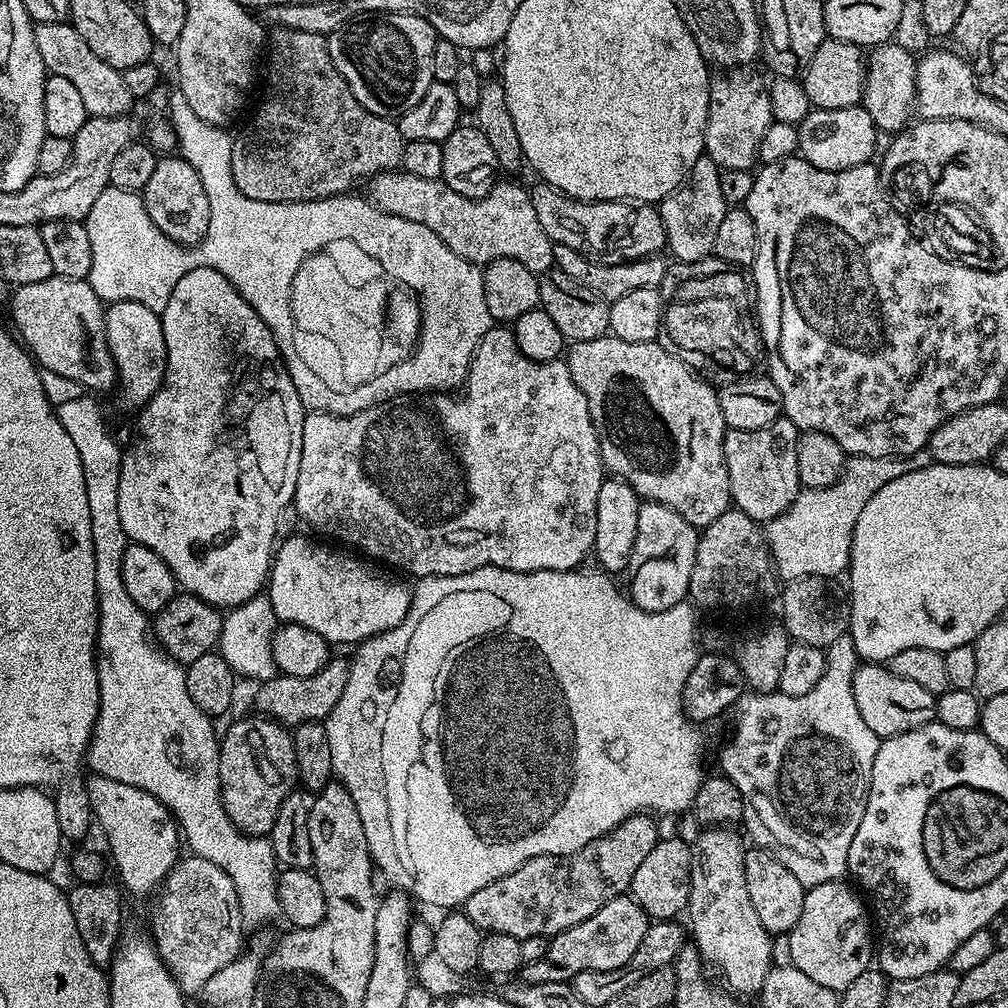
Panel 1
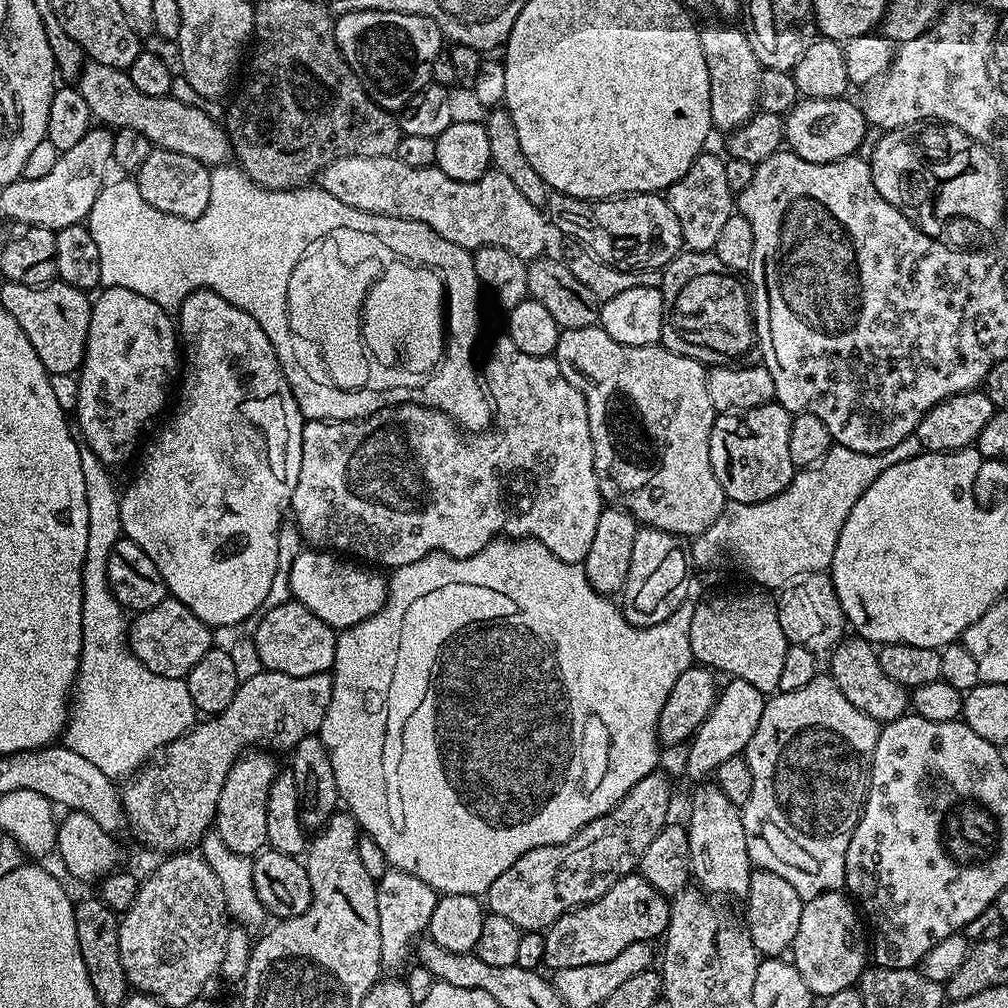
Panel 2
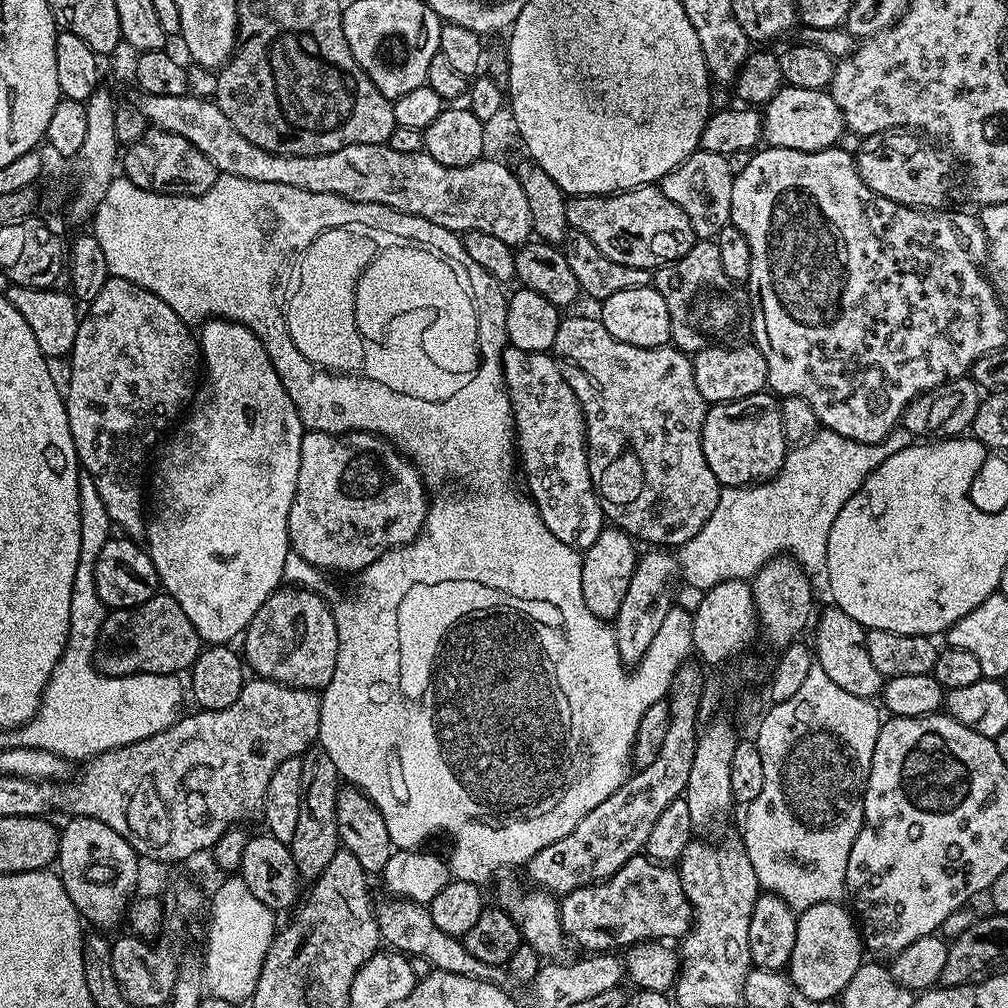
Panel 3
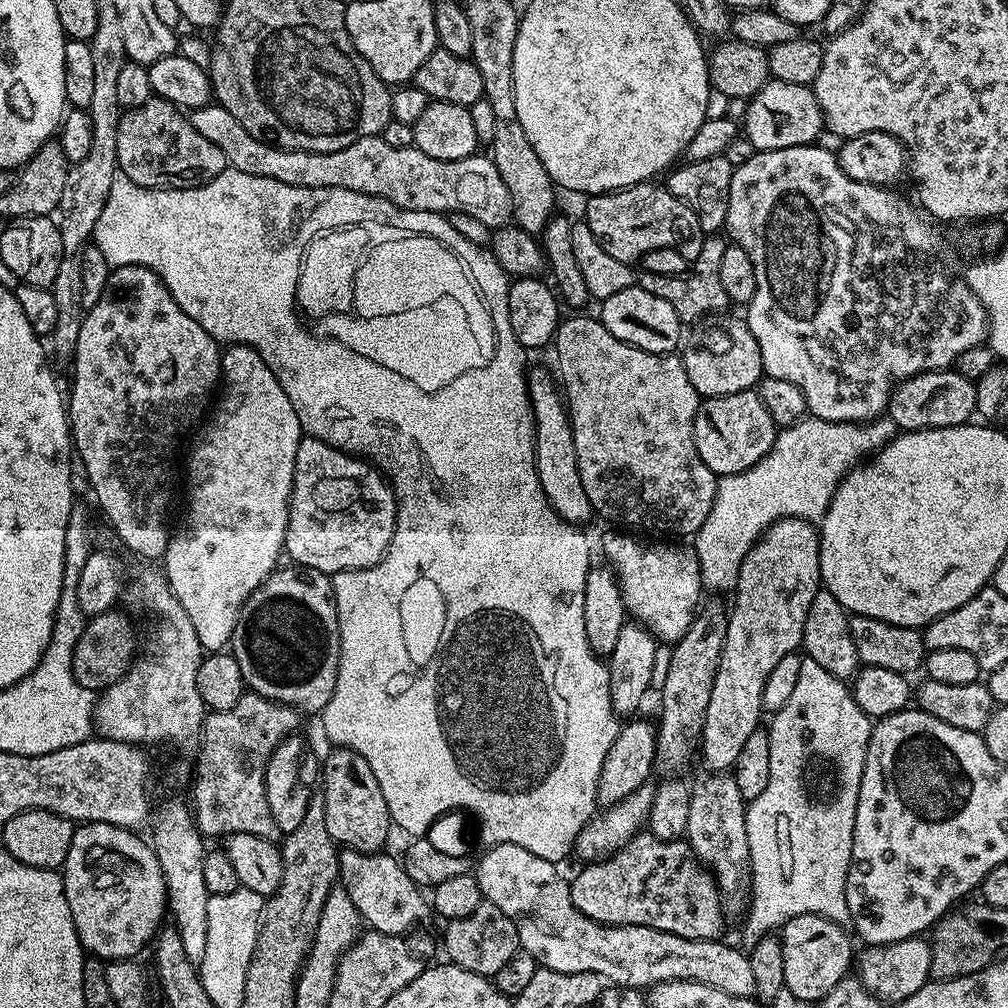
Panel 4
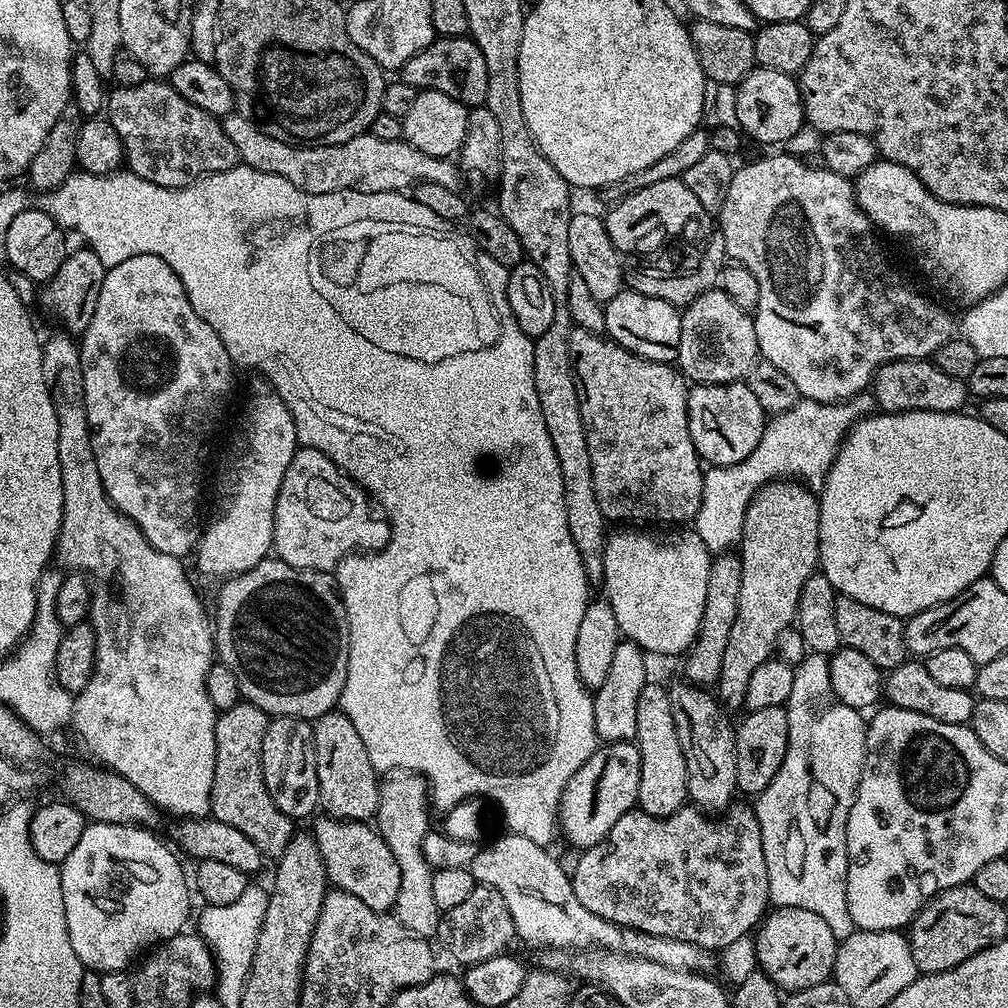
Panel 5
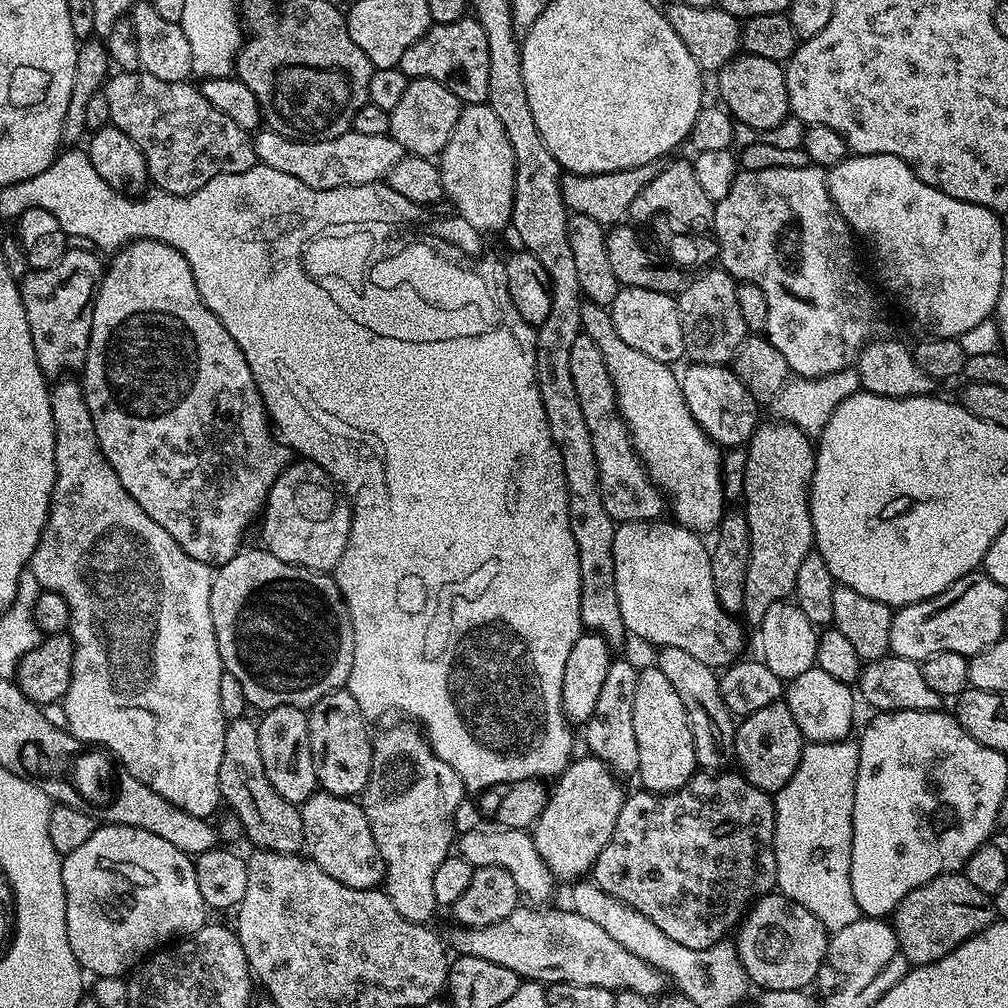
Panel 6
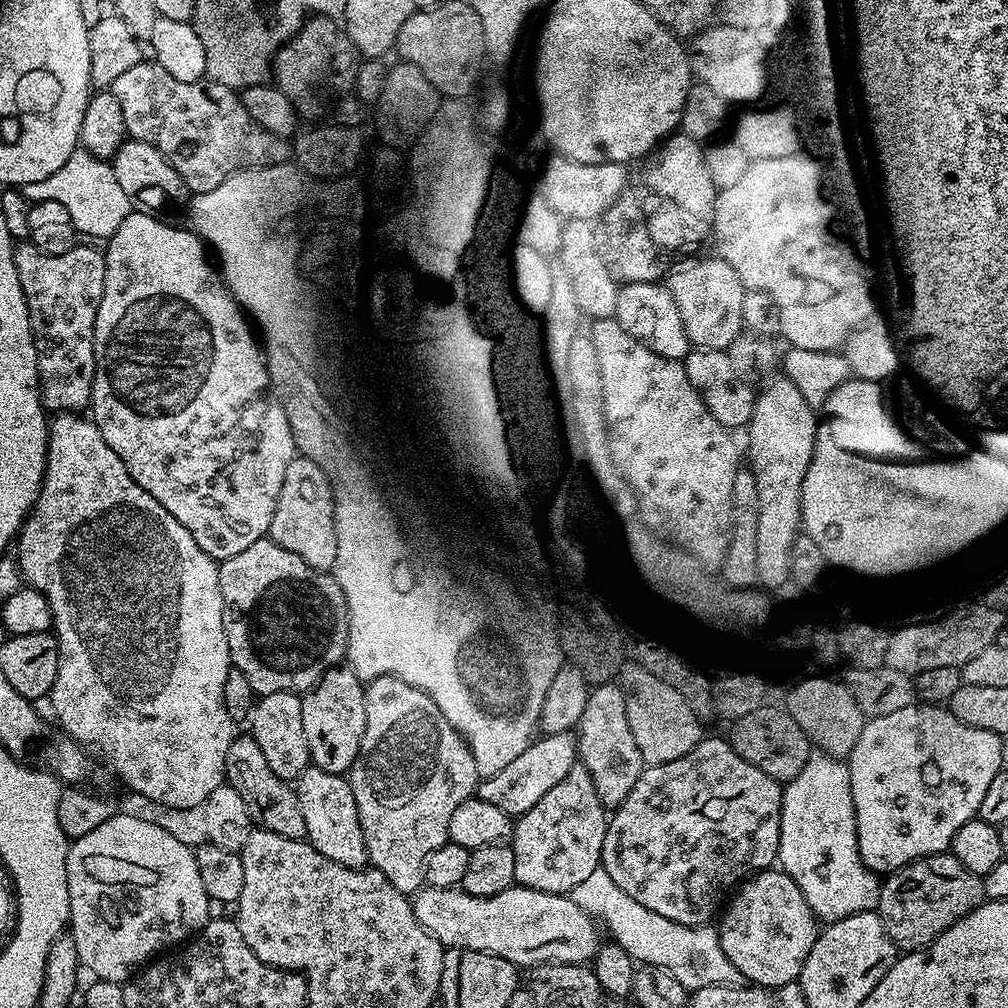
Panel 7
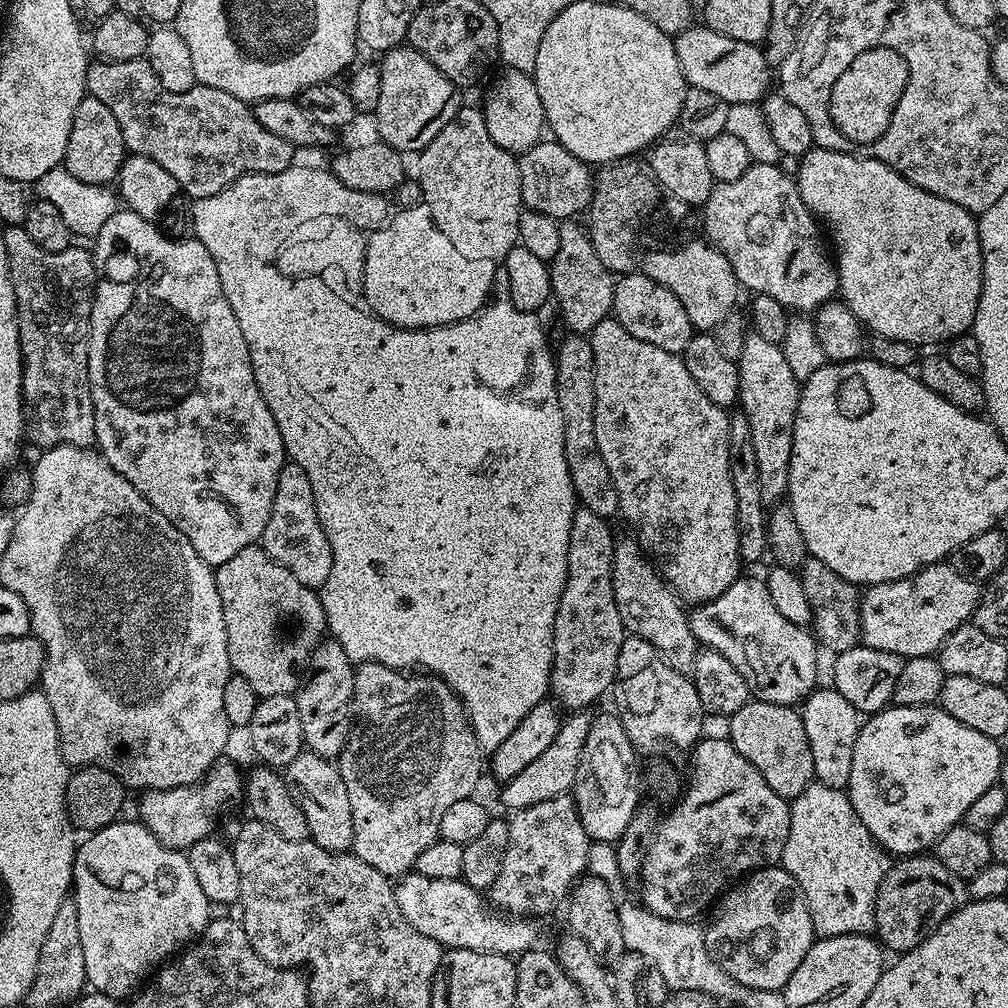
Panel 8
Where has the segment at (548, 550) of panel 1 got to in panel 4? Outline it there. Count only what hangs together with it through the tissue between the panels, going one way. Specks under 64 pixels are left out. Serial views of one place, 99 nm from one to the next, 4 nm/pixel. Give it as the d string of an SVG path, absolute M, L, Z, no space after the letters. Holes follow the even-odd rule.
M544 368L528 372L528 397L532 403L532 413L536 416L536 469L542 482L542 490L553 510L569 524L584 526L594 513L586 490L582 490L582 478L578 474L572 425L568 418L565 397L555 383L554 376ZM305 435L294 462L284 552L293 565L331 574L372 568L387 552L396 529L396 495L379 468Z

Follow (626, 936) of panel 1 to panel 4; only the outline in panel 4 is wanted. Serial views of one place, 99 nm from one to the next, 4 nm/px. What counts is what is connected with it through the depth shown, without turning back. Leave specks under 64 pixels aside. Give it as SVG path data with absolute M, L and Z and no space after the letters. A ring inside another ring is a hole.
M641 830L636 833L634 838L630 838L630 842L626 842L626 846L622 846L611 856L607 858L597 859L595 862L588 862L583 865L584 868L576 877L571 877L570 887L572 889L572 901L574 906L579 910L583 916L590 918L599 924L607 924L609 926L623 926L629 924L630 926L646 926L654 930L662 930L666 934L678 934L682 938L690 938L691 940L720 940L722 934L720 931L724 928L724 908L720 905L722 893L716 887L716 877L703 867L699 860L690 855L690 849L687 839L681 838L679 840L663 840L657 836L652 835L647 830Z

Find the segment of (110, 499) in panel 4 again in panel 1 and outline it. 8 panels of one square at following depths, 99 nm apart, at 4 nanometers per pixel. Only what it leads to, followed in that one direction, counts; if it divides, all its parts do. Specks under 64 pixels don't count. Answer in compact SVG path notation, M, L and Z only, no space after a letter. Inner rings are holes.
M120 300L109 303L105 311L105 336L116 364L118 393L128 408L139 410L160 388L166 366L166 338L162 334L160 313L140 302Z

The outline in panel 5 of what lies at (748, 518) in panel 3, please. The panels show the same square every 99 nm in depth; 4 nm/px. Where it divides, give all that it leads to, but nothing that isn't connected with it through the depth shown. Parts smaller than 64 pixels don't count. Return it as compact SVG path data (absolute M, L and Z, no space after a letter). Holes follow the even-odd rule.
M868 390L858 393L850 400L842 400L839 404L823 404L803 398L797 399L794 406L790 406L785 412L775 413L765 423L758 446L754 446L753 452L745 460L721 468L709 467L704 472L702 502L694 521L694 530L698 534L698 538L702 538L702 542L708 547L709 553L724 554L739 545L746 510L750 506L754 494L762 486L787 478L792 482L803 482L813 490L823 488L824 479L828 476L830 466L834 462L848 431L855 426L857 420L863 420L865 416L871 416L876 411L876 397Z

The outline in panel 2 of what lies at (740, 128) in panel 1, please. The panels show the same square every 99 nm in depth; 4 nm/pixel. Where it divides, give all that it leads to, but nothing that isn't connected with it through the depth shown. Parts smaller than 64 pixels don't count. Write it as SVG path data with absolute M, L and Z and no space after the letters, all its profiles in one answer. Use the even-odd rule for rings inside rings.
M716 22L720 24L703 25L700 28L700 41L702 42L702 55L706 58L706 70L710 74L710 114L712 115L713 129L722 130L727 134L744 125L757 111L760 99L760 77L762 69L758 58L754 54L754 46L750 46L748 33L743 27L731 28L731 23Z

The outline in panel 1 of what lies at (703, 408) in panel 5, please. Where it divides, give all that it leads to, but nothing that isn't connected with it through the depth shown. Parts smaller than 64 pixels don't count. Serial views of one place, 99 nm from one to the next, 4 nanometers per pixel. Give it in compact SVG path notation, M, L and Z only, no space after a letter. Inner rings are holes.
M786 418L762 430L728 428L724 433L724 457L730 478L732 504L757 522L767 522L792 505L802 490L798 478L798 430Z

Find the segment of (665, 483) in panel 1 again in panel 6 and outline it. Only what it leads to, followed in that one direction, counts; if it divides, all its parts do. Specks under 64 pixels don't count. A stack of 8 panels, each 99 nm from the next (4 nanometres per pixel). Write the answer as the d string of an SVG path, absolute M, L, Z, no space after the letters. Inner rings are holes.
M580 335L570 350L570 374L574 374L574 386L578 390L578 402L582 402L582 414L586 414L586 427L590 430L590 442L594 442L594 458L598 462L598 478L600 479L599 499L610 514L610 518L617 522L625 520L654 520L665 511L666 497L656 487L648 476L640 455L634 450L632 439L628 436L628 427L616 406L616 391L612 385L610 374L606 370L606 362L602 362L602 354L598 354L598 346L590 342L590 338Z

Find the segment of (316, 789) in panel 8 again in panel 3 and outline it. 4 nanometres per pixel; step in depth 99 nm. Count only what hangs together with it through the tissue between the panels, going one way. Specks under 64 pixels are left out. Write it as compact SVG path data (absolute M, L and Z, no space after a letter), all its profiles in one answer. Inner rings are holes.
M388 898L384 905L376 908L376 921L380 927L381 941L389 949L409 958L425 959L437 972L462 974L466 978L478 978L491 984L505 983L506 972L503 967L478 962L478 958L466 950L463 939L442 934L442 930L434 926L434 918L423 904L416 904L413 900Z

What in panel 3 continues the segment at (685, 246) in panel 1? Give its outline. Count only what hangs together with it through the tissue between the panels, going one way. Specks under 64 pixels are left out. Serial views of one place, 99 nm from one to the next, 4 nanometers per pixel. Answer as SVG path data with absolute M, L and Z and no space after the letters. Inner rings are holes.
M697 150L660 179L658 187L666 198L670 198L670 202L674 202L674 206L682 210L682 214L686 214L686 218L690 218L697 240L715 240L717 234L730 223L732 178L727 156Z

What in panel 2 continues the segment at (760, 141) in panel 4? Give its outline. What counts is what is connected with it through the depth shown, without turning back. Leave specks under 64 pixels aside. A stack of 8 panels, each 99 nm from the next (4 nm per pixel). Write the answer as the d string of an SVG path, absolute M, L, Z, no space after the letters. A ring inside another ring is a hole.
M800 98L784 116L784 139L798 158L825 164L856 155L869 126L859 103L852 101L851 104L848 98Z

